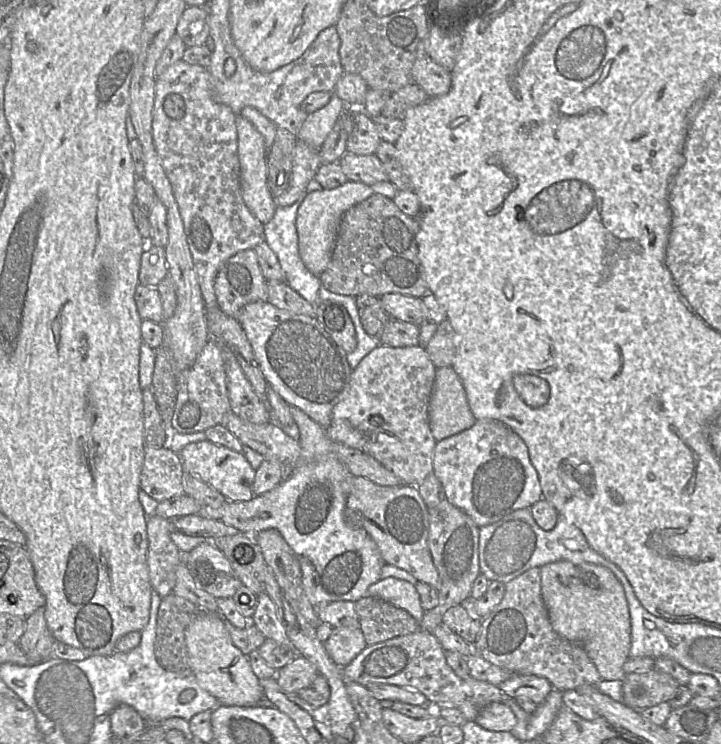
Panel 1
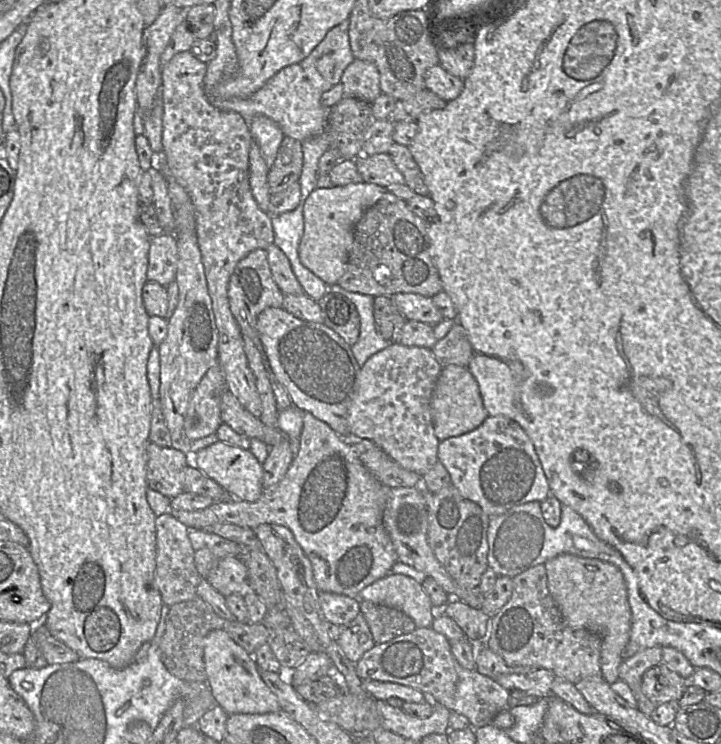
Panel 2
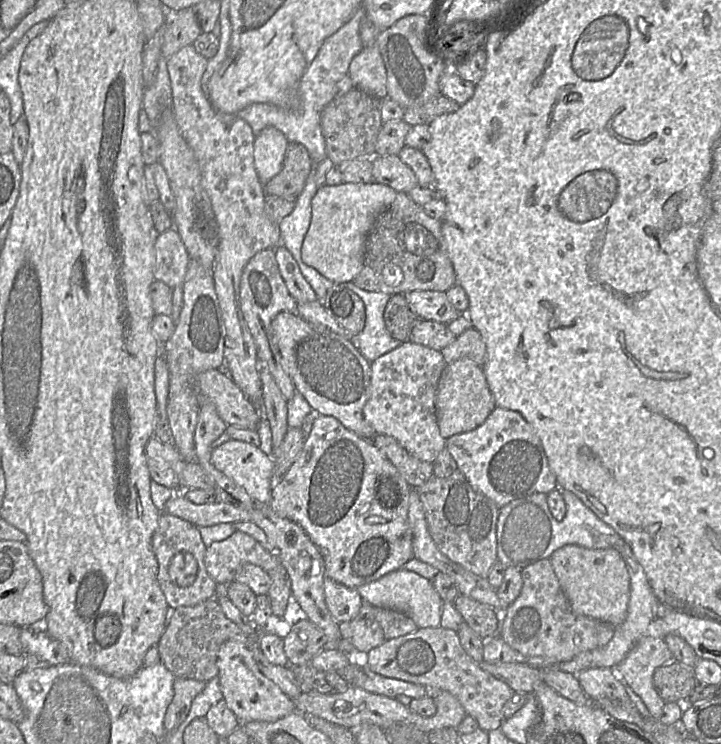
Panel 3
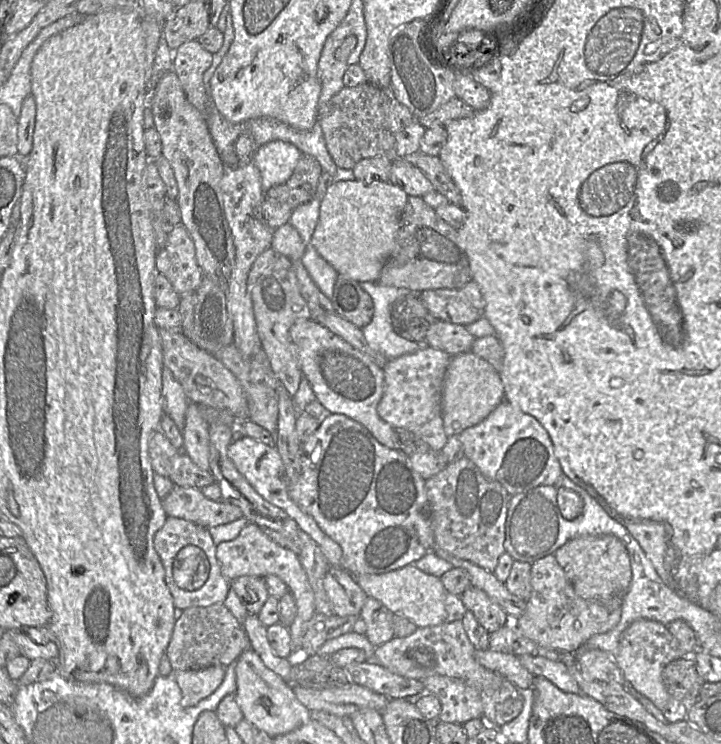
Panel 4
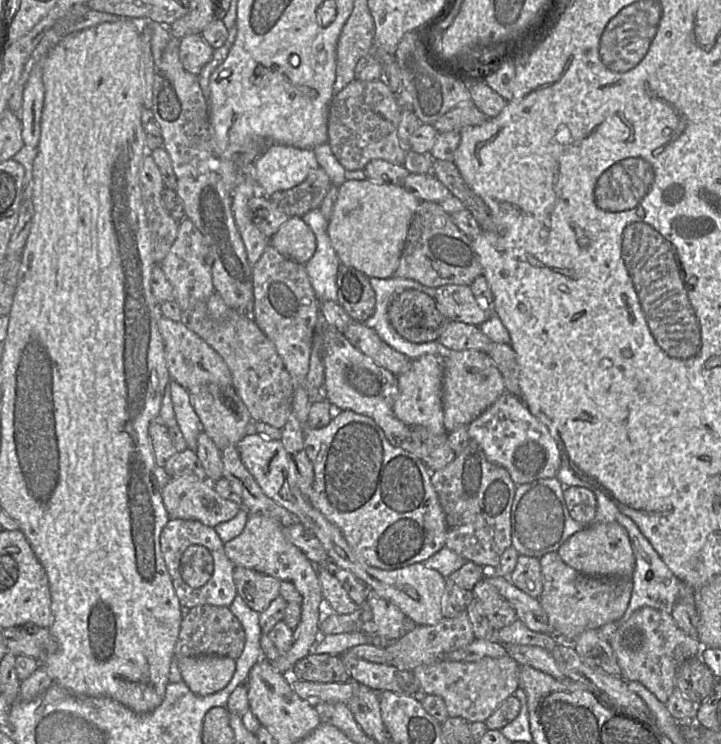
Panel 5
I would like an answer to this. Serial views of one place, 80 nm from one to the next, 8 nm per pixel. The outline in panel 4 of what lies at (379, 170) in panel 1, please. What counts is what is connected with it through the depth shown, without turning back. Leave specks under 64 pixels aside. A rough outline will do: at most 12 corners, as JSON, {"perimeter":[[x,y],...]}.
{"perimeter":[[404,158],[392,160],[389,183],[408,196],[434,191],[422,171]]}

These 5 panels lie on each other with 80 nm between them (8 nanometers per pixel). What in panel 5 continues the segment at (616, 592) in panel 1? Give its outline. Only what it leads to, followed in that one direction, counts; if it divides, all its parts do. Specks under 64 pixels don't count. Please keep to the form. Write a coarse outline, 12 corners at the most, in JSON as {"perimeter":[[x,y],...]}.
{"perimeter":[[617,522],[588,526],[557,552],[590,577],[627,578],[635,557]]}

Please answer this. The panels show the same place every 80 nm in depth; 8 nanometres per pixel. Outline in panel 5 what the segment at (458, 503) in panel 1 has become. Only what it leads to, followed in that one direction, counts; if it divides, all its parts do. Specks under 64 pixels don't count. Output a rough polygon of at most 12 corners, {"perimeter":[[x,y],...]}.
{"perimeter":[[505,391],[468,425],[516,486],[556,477],[548,428]]}

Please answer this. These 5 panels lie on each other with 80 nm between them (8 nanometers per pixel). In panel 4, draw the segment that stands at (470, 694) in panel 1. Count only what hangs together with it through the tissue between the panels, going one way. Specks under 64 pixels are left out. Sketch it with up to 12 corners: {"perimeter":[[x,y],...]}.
{"perimeter":[[461,619],[418,627],[372,660],[420,681],[464,680],[481,692],[485,726],[518,689],[476,660]]}

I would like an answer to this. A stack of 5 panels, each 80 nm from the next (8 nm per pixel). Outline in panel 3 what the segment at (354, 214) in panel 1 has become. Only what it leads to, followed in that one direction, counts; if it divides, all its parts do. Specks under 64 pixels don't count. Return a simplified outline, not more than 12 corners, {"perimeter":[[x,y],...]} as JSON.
{"perimeter":[[398,192],[366,237],[352,283],[390,295],[456,276],[441,230]]}

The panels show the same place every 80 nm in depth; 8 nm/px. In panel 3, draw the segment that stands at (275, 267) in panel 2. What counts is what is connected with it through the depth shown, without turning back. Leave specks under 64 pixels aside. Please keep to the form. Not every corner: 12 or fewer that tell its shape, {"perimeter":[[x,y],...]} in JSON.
{"perimeter":[[274,249],[280,274],[298,303],[318,300],[292,254]]}

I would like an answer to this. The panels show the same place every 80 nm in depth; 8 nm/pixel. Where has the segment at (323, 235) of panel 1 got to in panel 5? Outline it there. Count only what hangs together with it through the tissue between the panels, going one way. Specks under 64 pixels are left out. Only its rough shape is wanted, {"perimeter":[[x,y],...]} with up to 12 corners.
{"perimeter":[[346,180],[327,225],[340,263],[394,276],[420,200]]}

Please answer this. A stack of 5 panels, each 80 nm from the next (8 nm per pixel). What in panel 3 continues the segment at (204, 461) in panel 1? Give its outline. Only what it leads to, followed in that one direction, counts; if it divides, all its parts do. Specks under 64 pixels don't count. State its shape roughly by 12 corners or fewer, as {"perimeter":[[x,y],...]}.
{"perimeter":[[229,439],[213,466],[260,503],[269,503],[274,459]]}

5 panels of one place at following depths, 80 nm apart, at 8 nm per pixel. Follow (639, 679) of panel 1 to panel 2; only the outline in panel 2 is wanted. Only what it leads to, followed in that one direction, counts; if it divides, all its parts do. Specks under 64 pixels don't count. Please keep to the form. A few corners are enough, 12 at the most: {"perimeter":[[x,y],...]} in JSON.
{"perimeter":[[659,664],[641,690],[660,705],[677,702],[689,681]]}

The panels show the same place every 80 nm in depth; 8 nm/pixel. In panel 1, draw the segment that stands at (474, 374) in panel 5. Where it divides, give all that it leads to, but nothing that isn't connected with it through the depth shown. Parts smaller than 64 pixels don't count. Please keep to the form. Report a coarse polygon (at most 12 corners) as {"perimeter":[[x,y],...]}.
{"perimeter":[[453,367],[437,368],[428,404],[438,442],[476,423]]}

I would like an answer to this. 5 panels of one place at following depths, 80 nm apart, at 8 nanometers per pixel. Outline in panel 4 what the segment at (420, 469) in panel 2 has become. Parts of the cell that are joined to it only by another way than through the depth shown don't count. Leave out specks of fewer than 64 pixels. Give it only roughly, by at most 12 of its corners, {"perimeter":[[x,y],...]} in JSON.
{"perimeter":[[450,355],[387,361],[379,416],[432,450],[447,441],[441,395]]}

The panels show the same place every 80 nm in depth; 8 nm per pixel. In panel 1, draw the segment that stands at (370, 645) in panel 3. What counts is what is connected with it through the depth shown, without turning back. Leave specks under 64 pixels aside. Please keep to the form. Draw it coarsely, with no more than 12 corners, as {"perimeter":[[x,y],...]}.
{"perimeter":[[360,626],[334,627],[324,642],[340,668],[366,646]]}

